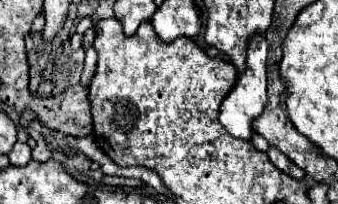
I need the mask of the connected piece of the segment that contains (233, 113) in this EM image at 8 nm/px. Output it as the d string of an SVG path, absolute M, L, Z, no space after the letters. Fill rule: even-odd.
M253 35L247 45L247 67L243 73L239 73L233 89L221 103L219 111L219 121L221 125L235 137L239 139L249 139L251 137L251 121L261 115L265 103L267 103L267 71L265 71L265 61L267 61L267 41L263 35Z

